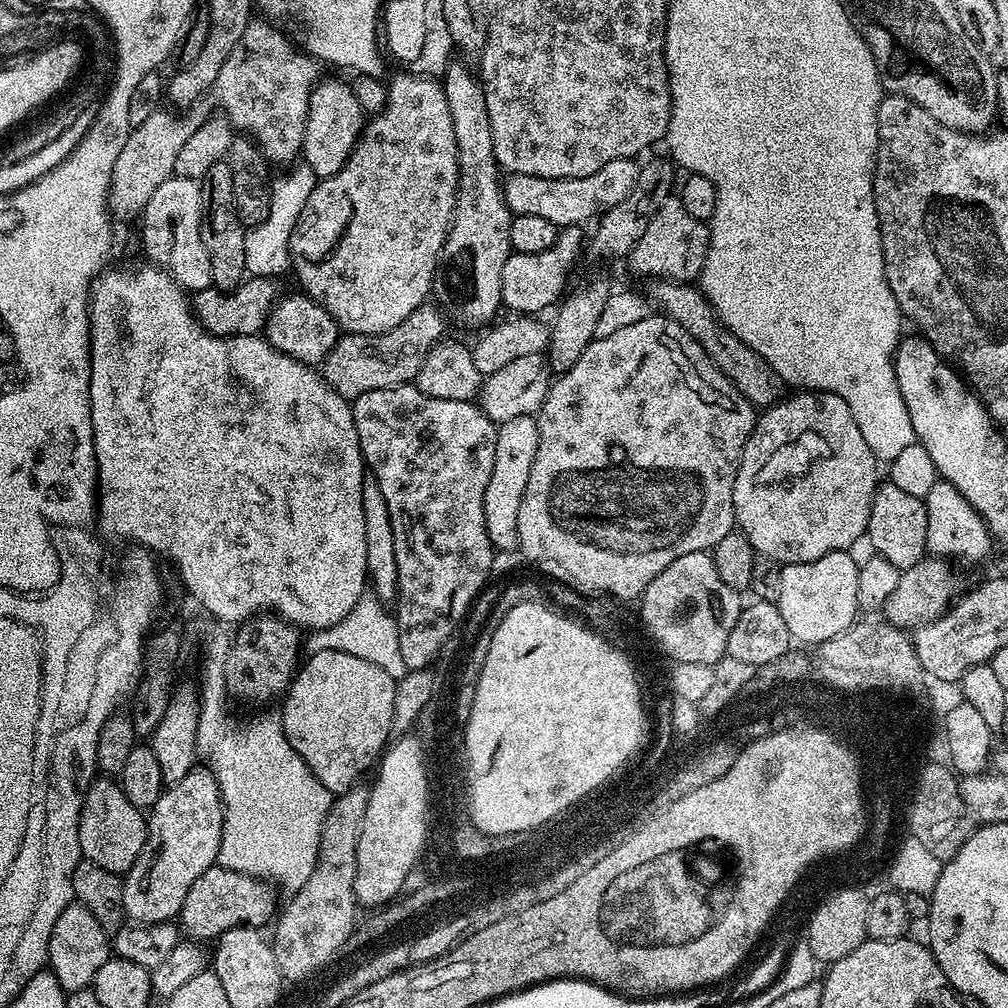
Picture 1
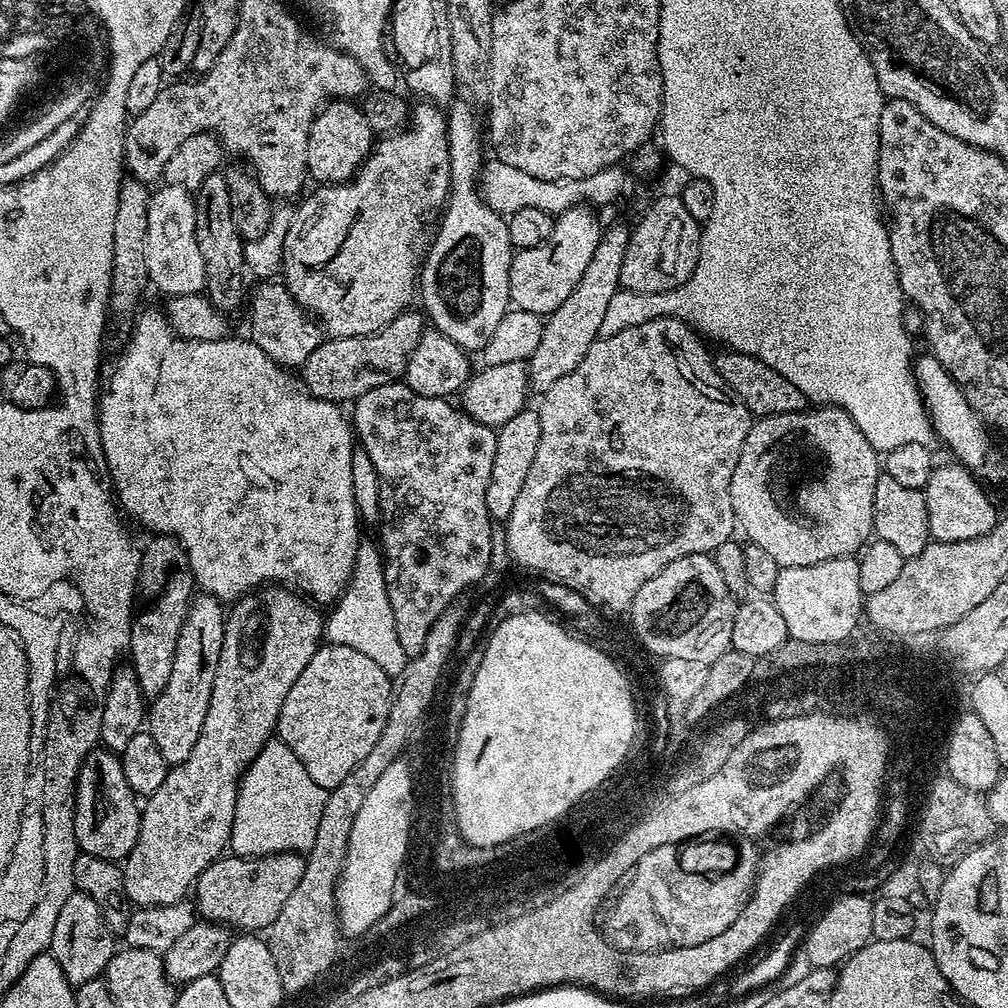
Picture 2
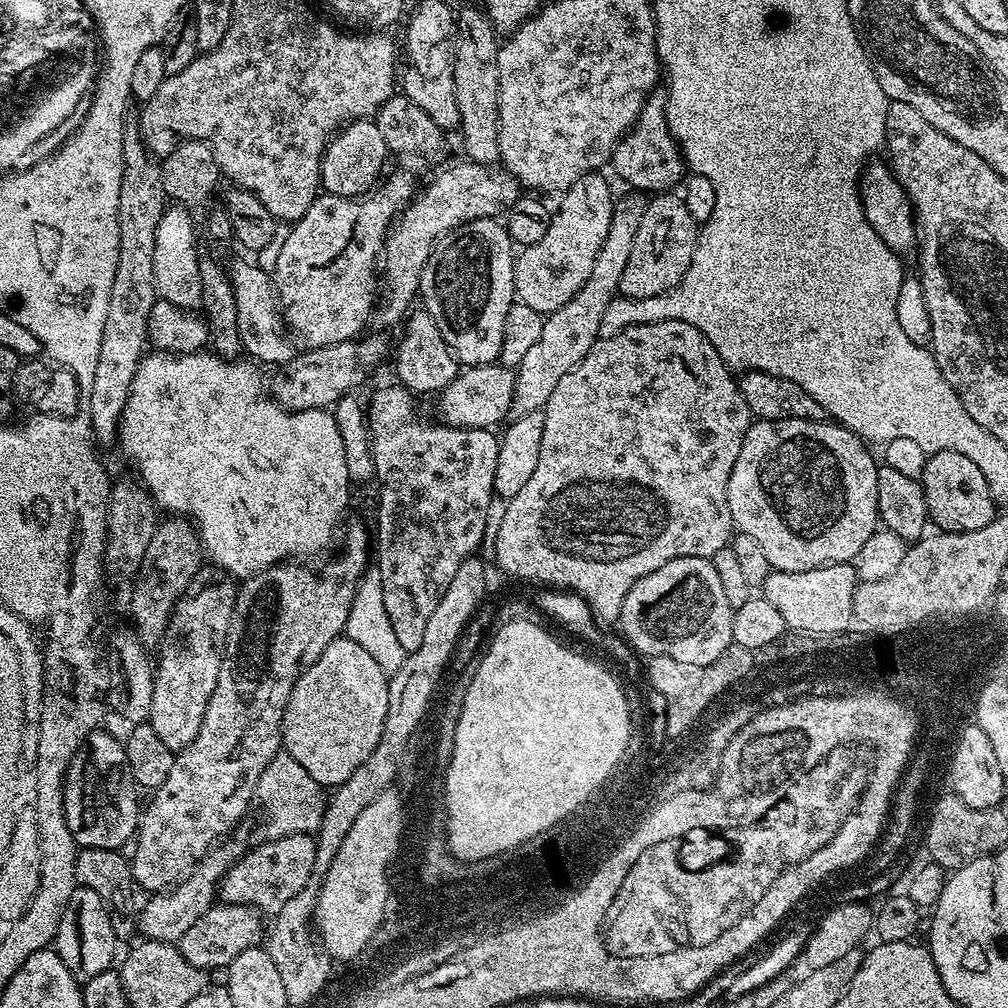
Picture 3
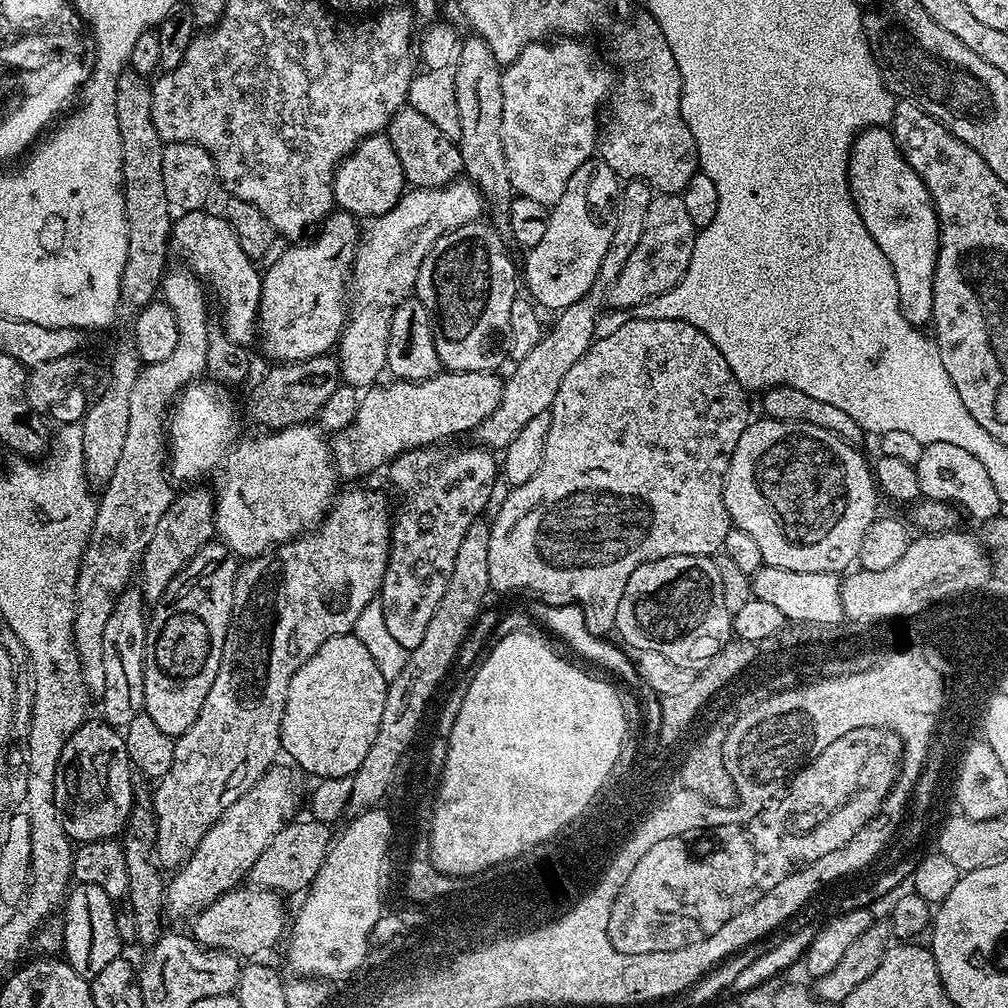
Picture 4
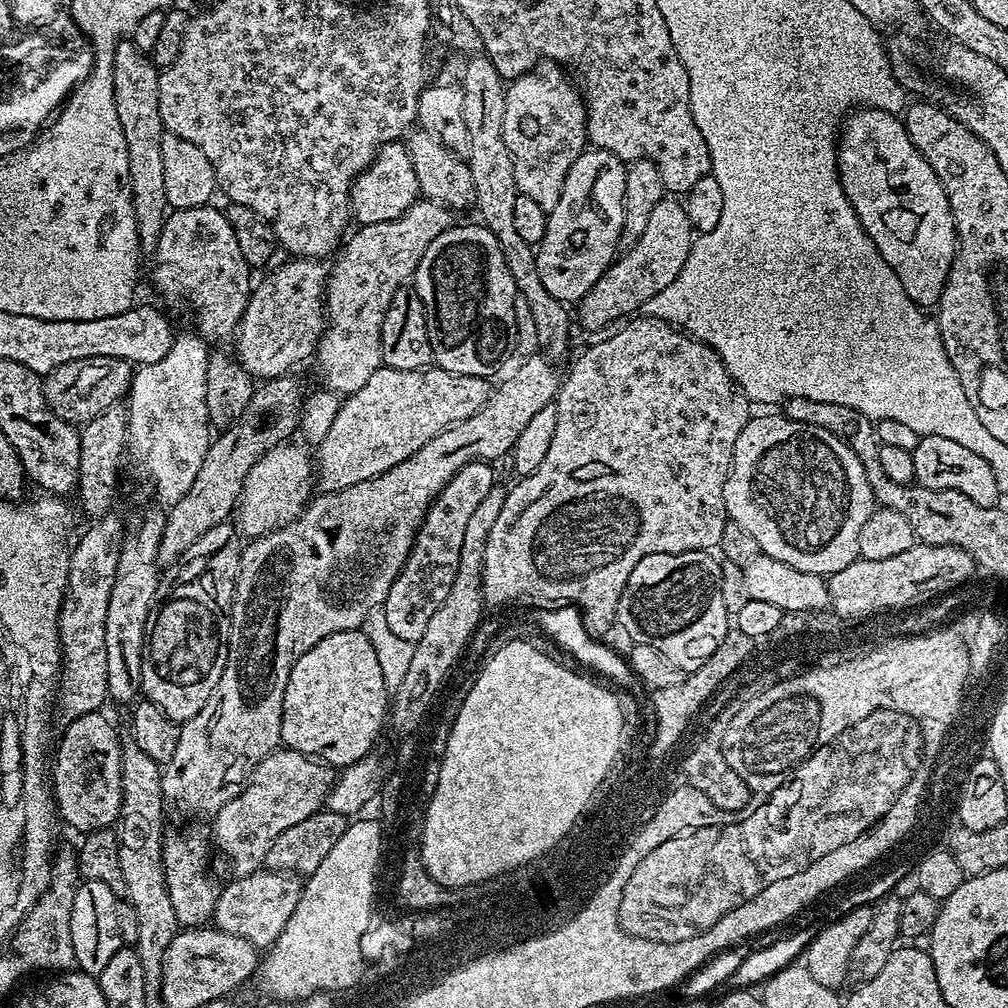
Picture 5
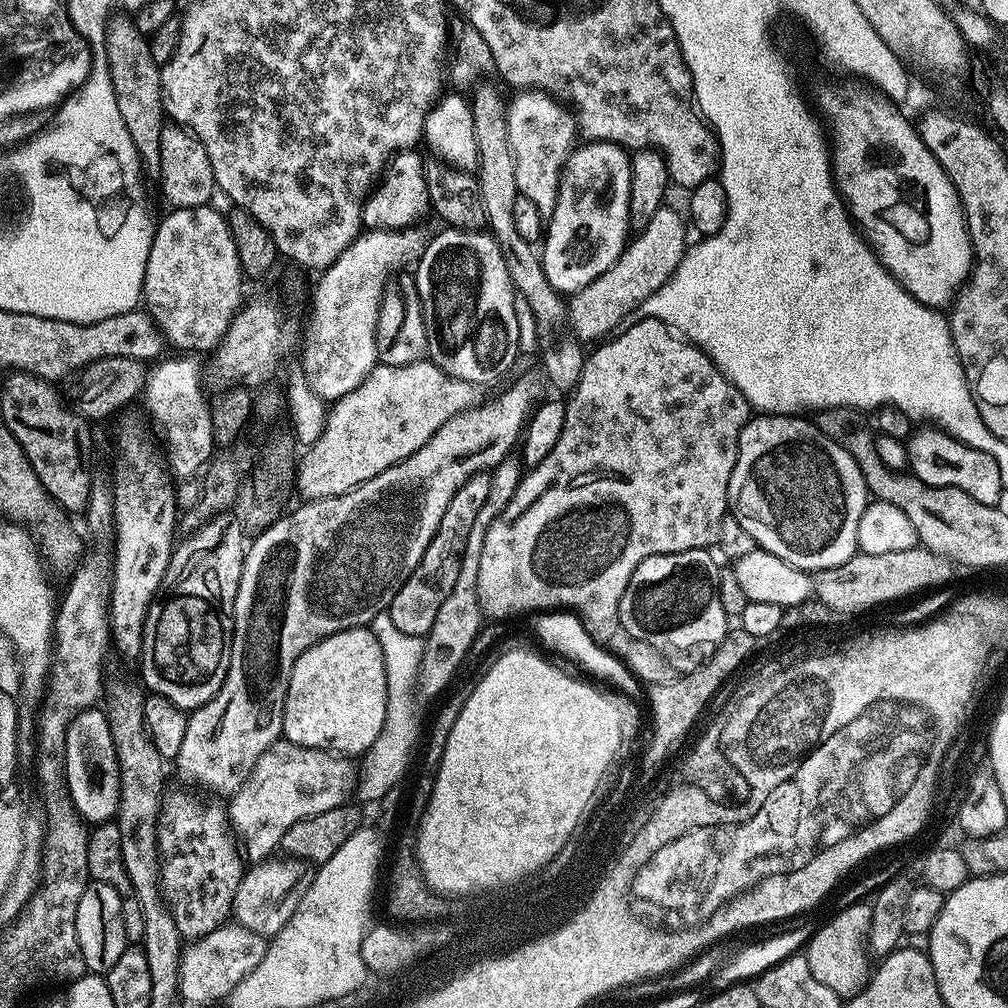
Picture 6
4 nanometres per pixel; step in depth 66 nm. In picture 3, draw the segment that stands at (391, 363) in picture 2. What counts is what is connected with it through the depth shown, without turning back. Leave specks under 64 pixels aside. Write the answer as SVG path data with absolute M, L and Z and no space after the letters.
M356 340L338 342L334 346L308 348L301 351L295 360L283 365L280 372L270 380L270 392L273 397L286 399L286 407L290 412L331 409L342 397L356 390L368 376L368 371L380 360L380 348L374 341L360 344Z

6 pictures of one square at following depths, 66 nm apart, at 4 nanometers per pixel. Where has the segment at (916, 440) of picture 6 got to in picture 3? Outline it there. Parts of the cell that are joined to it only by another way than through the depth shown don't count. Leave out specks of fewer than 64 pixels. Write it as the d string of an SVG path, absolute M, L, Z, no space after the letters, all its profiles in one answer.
M954 450L931 453L924 467L922 483L931 523L936 524L941 532L982 530L982 526L998 515L986 477L974 462L970 462L970 458L966 458L966 454L958 454Z

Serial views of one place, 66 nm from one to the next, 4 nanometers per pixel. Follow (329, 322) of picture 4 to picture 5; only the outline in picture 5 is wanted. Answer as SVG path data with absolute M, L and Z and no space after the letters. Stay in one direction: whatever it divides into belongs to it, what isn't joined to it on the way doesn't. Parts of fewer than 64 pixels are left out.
M288 258L285 264L278 264L271 269L273 272L257 288L255 285L251 289L246 310L234 329L236 361L253 378L275 378L291 373L293 371L291 368L295 364L302 363L307 356L309 359L315 353L316 344L326 324L324 290L328 283L329 269L323 268L320 265L323 263L316 258Z

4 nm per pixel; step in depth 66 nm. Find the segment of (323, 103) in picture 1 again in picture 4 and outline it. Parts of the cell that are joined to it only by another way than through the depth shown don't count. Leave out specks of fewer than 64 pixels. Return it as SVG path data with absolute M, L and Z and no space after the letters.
M377 134L367 136L354 151L336 167L336 177L332 180L332 199L335 207L341 212L349 212L357 218L375 218L386 214L400 200L406 191L406 181L402 168L402 162L395 153L394 146L388 140L387 135Z

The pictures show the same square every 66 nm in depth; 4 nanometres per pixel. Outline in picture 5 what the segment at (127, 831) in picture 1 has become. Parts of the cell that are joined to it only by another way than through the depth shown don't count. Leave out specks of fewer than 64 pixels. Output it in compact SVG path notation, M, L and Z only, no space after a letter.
M103 711L78 717L63 729L60 749L54 752L54 799L59 815L80 834L112 828L120 817L123 802L122 740L116 737Z

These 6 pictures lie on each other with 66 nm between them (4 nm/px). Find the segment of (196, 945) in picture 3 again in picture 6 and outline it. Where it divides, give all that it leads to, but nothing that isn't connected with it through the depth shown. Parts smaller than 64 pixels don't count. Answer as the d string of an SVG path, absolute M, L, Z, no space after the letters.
M284 854L281 860L274 859L261 859L245 871L232 903L235 923L250 927L267 938L275 936L286 926L286 922L290 918L290 914L294 914L302 894L312 884L314 875L309 861L304 858Z

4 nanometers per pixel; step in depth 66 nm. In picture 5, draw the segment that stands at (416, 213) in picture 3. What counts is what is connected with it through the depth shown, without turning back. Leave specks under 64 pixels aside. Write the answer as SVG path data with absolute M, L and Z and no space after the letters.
M420 198L398 218L359 225L357 232L347 237L335 257L336 265L331 265L328 274L324 290L326 327L321 331L314 353L325 389L339 394L357 392L370 382L370 374L380 369L380 331L384 328L384 315L396 296L396 287L403 280L411 281L415 277L426 246L430 246L438 234L453 227L451 215L447 207Z

